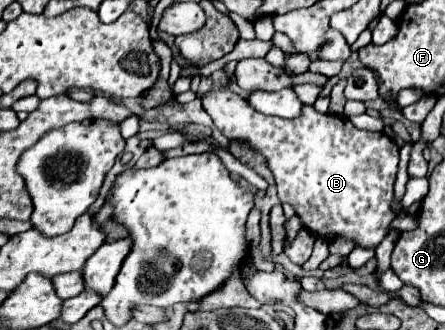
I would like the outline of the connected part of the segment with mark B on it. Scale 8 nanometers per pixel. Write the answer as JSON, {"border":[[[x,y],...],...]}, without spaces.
{"border":[[[231,90],[207,92],[203,98],[203,108],[213,118],[213,124],[223,132],[223,136],[231,142],[241,142],[251,150],[265,156],[269,170],[275,176],[277,192],[281,202],[293,206],[297,216],[313,236],[321,236],[325,240],[347,238],[353,240],[355,246],[361,248],[377,248],[377,244],[389,234],[393,220],[397,218],[393,210],[395,202],[395,176],[399,164],[399,146],[383,132],[367,132],[355,128],[347,118],[335,114],[321,114],[315,106],[303,106],[301,118],[279,118],[265,116],[249,106],[249,102],[237,96]]]}

